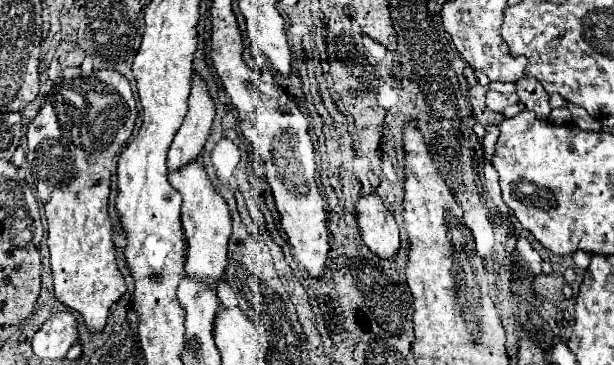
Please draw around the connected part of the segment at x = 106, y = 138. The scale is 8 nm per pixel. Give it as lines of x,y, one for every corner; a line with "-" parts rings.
66,67
62,69
60,77
54,81
54,87
50,91
50,95
44,97
44,103
38,109
38,115
34,117
34,121
28,125
28,165
36,183
36,191
40,201
44,203
44,213
48,219
48,249
50,249
50,263
52,263
52,277
54,277
54,295
58,301
62,301
66,307
76,309
90,331
102,331
102,327
106,325
106,317
108,317
108,309
114,301
118,301
124,293
126,293
126,281
116,265
116,245
114,245
114,225
110,221
108,215
108,197
110,197
110,169
114,163
116,153
120,153
120,149
126,145
126,139
132,135
134,131
134,123
136,123
136,101
130,89
128,79
118,73
116,69
94,69
94,71
82,71
82,67

